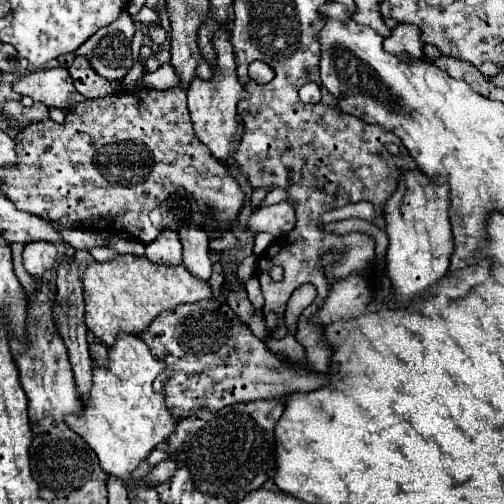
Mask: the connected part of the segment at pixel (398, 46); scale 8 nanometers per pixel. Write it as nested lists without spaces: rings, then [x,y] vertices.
[[[398,24],[388,38],[384,38],[384,50],[390,54],[410,54],[422,58],[424,44],[420,40],[420,28],[414,24]]]

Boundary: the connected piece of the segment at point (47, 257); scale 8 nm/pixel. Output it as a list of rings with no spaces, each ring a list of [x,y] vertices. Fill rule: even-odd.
[[[32,242],[24,246],[24,268],[36,276],[42,278],[44,270],[54,270],[58,264],[58,252],[52,242]]]

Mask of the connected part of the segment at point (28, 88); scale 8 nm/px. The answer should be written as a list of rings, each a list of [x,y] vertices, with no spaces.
[[[58,66],[48,70],[36,70],[14,80],[12,90],[22,96],[30,96],[34,102],[42,102],[48,108],[56,106],[60,110],[66,110],[70,92],[74,92],[74,84],[68,70]]]

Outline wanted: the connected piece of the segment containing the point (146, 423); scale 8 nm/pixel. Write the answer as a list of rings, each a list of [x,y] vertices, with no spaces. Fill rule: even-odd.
[[[120,332],[116,342],[108,348],[108,364],[92,364],[92,388],[88,392],[88,402],[78,414],[64,416],[64,422],[94,448],[104,472],[122,478],[126,484],[160,484],[170,480],[176,470],[174,460],[168,458],[160,462],[160,466],[156,466],[144,480],[132,480],[132,472],[148,456],[148,450],[164,442],[176,428],[176,420],[172,420],[168,408],[164,406],[162,392],[152,390],[152,382],[162,370],[164,364],[152,358],[148,346],[138,336]]]

